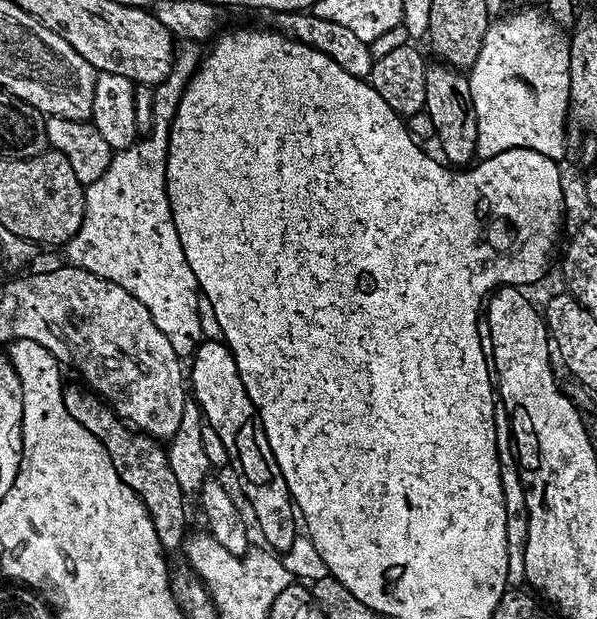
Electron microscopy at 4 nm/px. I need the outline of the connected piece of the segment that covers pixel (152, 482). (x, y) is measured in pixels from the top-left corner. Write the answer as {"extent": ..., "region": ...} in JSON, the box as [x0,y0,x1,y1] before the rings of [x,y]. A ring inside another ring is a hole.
{"extent":[62,385,188,551],"region":[[[67,385],[62,391],[64,408],[68,408],[68,416],[72,416],[76,424],[84,424],[84,428],[88,428],[88,432],[92,432],[92,436],[96,436],[96,440],[104,444],[112,460],[112,468],[120,472],[120,480],[124,480],[124,484],[128,484],[128,488],[136,492],[136,496],[150,513],[150,519],[156,528],[156,536],[162,541],[163,547],[170,551],[176,549],[182,541],[183,545],[188,538],[188,533],[186,534],[188,498],[183,494],[180,484],[176,484],[172,464],[168,464],[166,446],[159,439],[149,438],[148,435],[140,434],[127,426],[104,399],[85,385],[77,385]]]}

